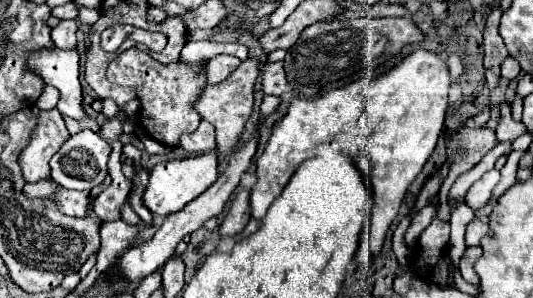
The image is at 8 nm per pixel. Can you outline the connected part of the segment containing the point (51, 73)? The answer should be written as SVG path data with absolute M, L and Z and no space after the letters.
M38 50L30 56L28 66L34 70L46 84L52 84L60 90L58 110L74 120L92 120L86 108L82 106L80 98L80 66L78 66L78 52L76 50Z

